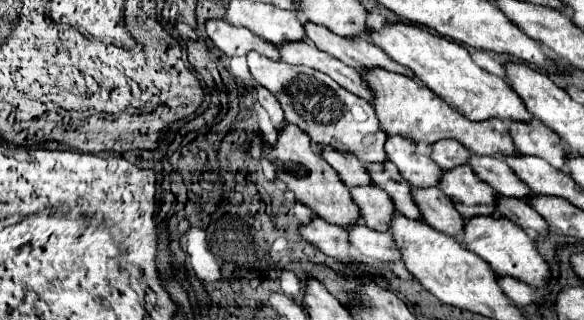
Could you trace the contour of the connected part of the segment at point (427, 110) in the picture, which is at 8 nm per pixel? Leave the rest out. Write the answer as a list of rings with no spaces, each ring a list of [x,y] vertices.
[[[358,70],[370,86],[374,86],[374,110],[378,112],[378,122],[382,130],[386,130],[388,136],[402,136],[410,138],[412,142],[426,142],[434,144],[442,138],[454,138],[462,142],[470,152],[476,154],[516,154],[518,150],[512,144],[512,138],[508,134],[506,122],[500,118],[490,118],[490,122],[474,122],[456,112],[454,108],[448,108],[446,102],[436,98],[426,86],[418,84],[412,78],[406,78],[404,74],[394,74],[390,70]]]

